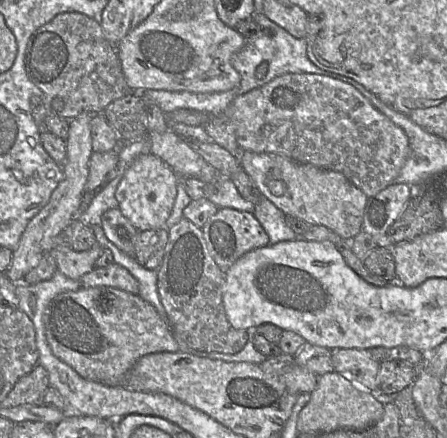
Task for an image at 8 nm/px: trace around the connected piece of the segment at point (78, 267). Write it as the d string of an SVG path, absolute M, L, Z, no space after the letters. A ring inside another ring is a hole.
M61 237L51 249L58 272L66 277L78 280L95 268L95 262L99 258L103 247L96 243L86 251L75 251L70 248Z

